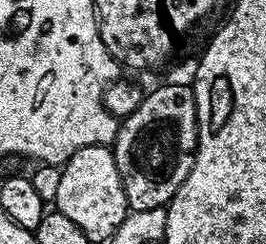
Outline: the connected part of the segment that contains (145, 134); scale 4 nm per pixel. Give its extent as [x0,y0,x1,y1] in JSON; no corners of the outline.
[114,84,196,211]

